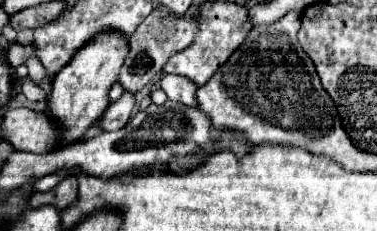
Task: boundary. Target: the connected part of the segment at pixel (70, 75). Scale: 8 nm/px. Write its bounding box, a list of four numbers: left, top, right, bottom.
[47,31,129,145]

